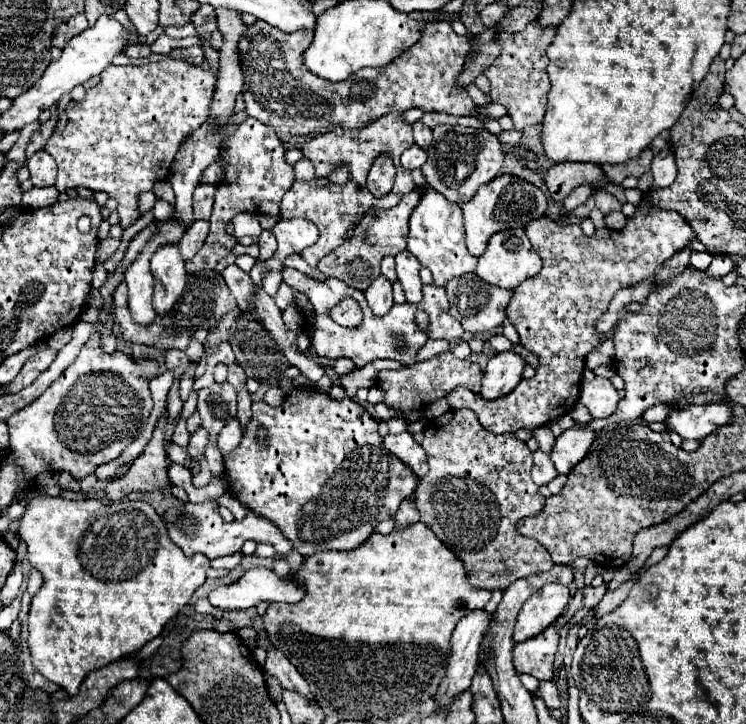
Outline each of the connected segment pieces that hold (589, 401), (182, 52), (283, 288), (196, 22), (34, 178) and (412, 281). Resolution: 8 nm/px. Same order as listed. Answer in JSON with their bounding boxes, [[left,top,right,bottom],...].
[[579,378,619,418],[167,45,205,65],[274,282,294,312],[191,6,217,40],[27,150,57,188],[395,250,421,304]]

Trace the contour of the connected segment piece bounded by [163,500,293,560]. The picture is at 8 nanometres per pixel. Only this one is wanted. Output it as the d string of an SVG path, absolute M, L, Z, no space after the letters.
M205 500L203 504L191 504L185 502L183 506L171 506L165 510L163 514L169 538L185 552L185 556L193 556L193 554L205 554L209 560L219 558L219 556L229 556L235 552L241 552L241 546L245 540L257 540L257 542L265 542L275 546L279 556L285 556L293 550L291 542L279 532L279 528L273 522L267 522L265 518L257 516L257 514L247 514L247 518L243 518L241 522L225 522L219 514L219 506L217 500Z

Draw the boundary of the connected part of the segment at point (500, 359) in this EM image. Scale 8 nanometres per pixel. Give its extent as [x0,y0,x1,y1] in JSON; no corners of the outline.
[481,350,527,400]

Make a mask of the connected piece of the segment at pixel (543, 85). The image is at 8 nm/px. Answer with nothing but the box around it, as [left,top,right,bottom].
[485,22,555,128]

